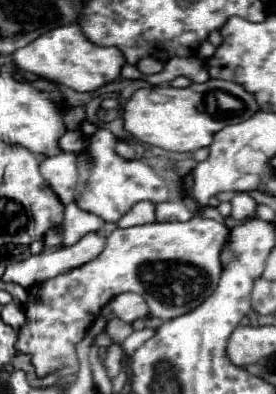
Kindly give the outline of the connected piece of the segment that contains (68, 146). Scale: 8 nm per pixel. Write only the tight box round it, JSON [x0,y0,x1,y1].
[58,130,82,154]

